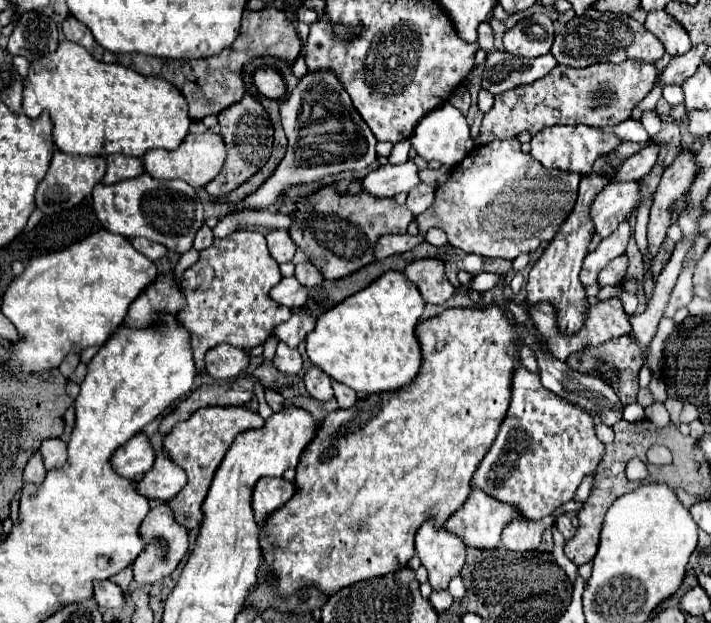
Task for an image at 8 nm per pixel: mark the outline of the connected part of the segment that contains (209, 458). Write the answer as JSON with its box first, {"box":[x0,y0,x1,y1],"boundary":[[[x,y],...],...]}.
{"box":[164,407,264,529],"boundary":[[[204,407],[192,413],[188,421],[178,423],[164,439],[164,449],[168,451],[170,459],[180,465],[186,475],[188,483],[186,487],[170,501],[170,507],[174,509],[174,515],[178,523],[182,523],[186,529],[194,529],[200,525],[204,513],[202,513],[202,503],[208,495],[212,477],[224,459],[228,447],[236,439],[236,435],[248,431],[248,429],[260,429],[264,425],[264,419],[246,407]]]}

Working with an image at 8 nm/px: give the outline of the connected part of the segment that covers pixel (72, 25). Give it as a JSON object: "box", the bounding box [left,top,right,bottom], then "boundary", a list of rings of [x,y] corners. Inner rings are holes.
{"box":[62,17,104,51],"boundary":[[[68,17],[68,19],[64,21],[62,31],[64,31],[64,35],[66,35],[68,41],[76,41],[78,45],[86,47],[88,51],[104,51],[104,49],[100,49],[100,47],[96,45],[96,39],[90,35],[90,29],[88,29],[86,25],[82,25],[82,23],[80,23],[78,19],[74,19],[74,17]]]}

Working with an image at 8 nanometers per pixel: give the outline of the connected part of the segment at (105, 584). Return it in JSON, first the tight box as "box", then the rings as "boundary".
{"box":[94,581,124,607],"boundary":[[[94,581],[94,599],[100,607],[122,607],[124,591],[112,581]]]}

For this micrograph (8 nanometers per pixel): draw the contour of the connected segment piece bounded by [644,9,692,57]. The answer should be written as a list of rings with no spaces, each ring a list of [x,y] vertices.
[[[662,9],[662,11],[652,11],[652,13],[648,13],[644,25],[646,25],[646,29],[648,29],[650,33],[654,33],[654,35],[662,41],[664,49],[666,49],[672,57],[684,55],[686,51],[690,51],[690,47],[692,47],[690,35],[684,31],[684,27],[682,27],[676,19],[674,19],[672,15],[668,15],[664,9]]]

